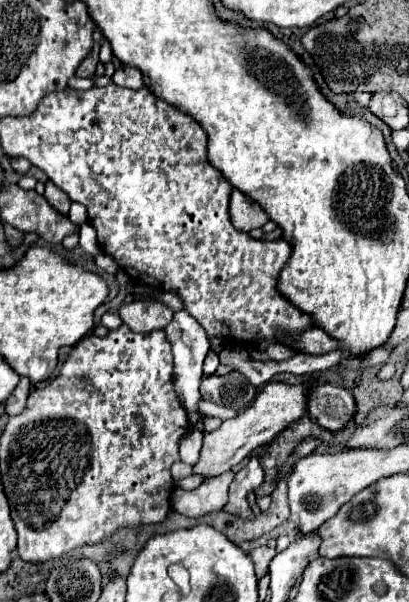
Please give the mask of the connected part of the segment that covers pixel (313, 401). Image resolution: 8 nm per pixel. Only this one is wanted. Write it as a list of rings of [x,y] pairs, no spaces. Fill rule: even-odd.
[[[314,384],[308,400],[308,416],[330,432],[344,430],[356,414],[356,398],[346,388]]]

